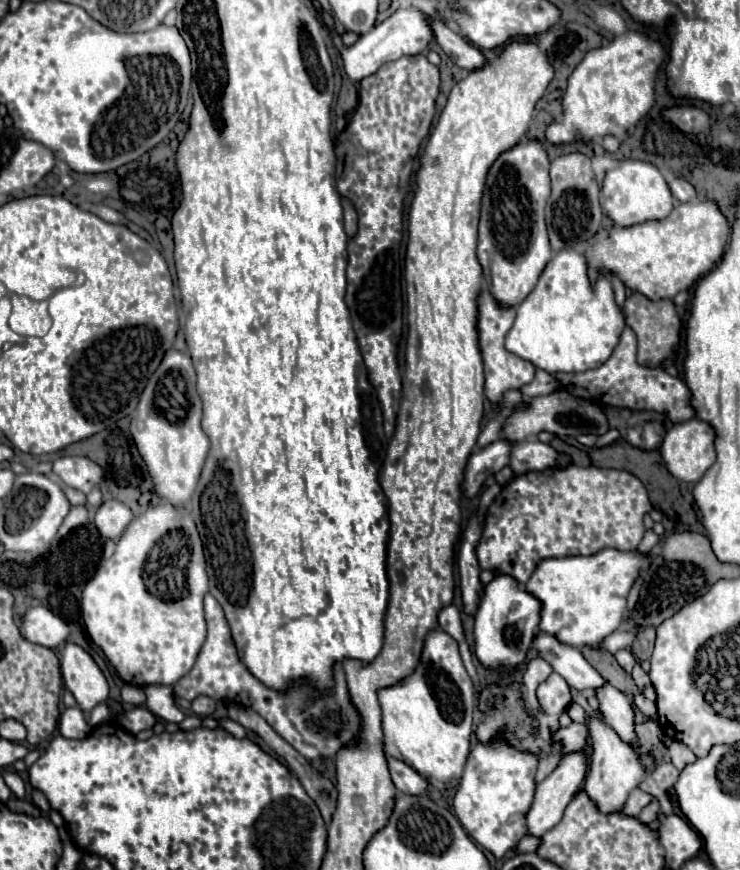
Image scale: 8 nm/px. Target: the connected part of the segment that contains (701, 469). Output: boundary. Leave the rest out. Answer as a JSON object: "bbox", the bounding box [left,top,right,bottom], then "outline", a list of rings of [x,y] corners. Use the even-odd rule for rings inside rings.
{"bbox":[661,417,715,483],"outline":[[[693,417],[691,421],[683,421],[673,425],[661,445],[661,457],[669,469],[669,473],[685,483],[697,483],[715,463],[715,449],[713,449],[713,429]]]}

